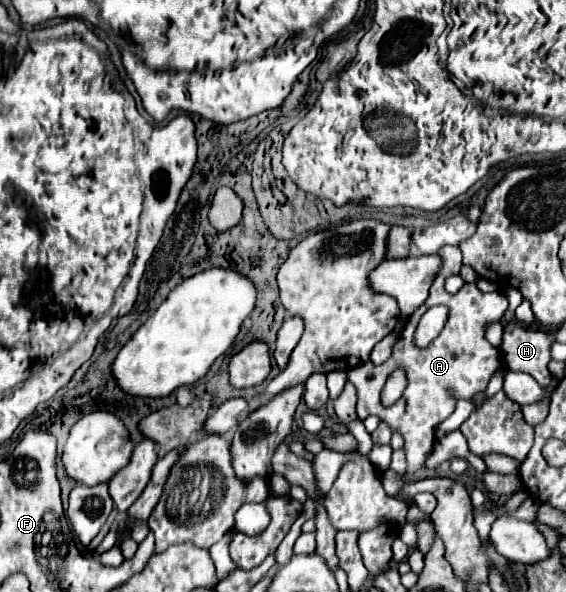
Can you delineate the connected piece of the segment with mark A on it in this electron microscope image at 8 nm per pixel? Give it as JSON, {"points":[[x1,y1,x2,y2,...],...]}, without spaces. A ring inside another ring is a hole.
{"points":[[446,246,438,252,438,256,442,256,444,264,442,264,442,270,438,272,438,276,434,278,430,296,406,322,398,342,392,348,390,360,386,360,380,366,374,366,370,362,370,364,356,366,354,370,348,370,348,380,354,384,356,394,358,394,358,408,356,408,358,418,364,420,366,416,376,414,380,420,388,422,392,426,392,430,400,430,404,434,404,438,406,438,404,450,406,450,406,464,408,464,406,476,412,476,414,472,424,468,424,462,428,460,428,454,434,448,436,426,440,422,444,422,454,412,456,400,460,400,460,398,470,400,476,392,486,390,490,376,502,366,502,362,500,362,502,356,492,344,488,344,488,340,484,338,484,330,490,322,496,322,504,316,504,312,508,310,508,298,502,292,482,294,472,284,462,286,456,294,448,294,444,290,444,280,448,276,460,272,462,254,460,254,458,246,456,248],[436,304,448,306,448,320,446,320,442,332,432,340,432,344,428,348,418,348,414,344,414,332,416,332,418,320,428,308,436,306],[396,368,402,368,406,372,408,386,406,386,402,398,396,402,396,406,384,408,380,404,380,390,382,390,386,378]]}

